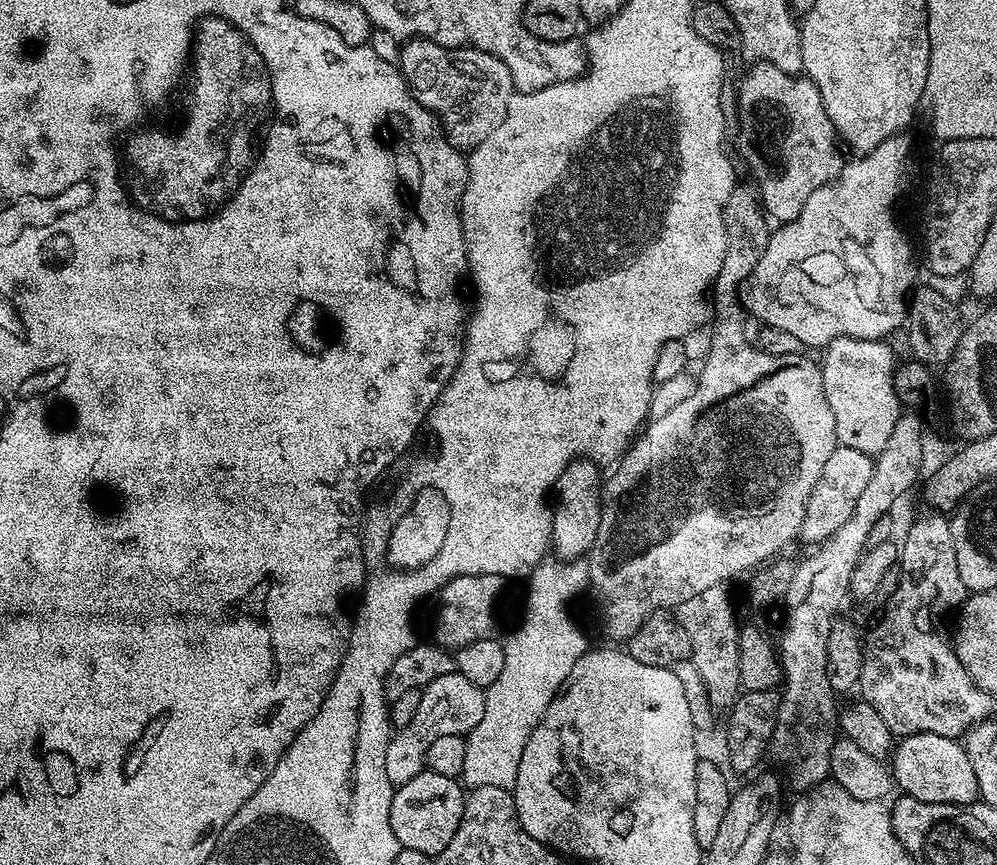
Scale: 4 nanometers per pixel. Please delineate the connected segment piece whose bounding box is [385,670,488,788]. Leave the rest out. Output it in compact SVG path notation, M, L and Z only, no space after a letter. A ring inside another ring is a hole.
M450 670L441 678L436 678L434 682L430 682L422 691L420 705L416 714L414 714L414 718L410 720L408 725L397 729L391 735L390 744L387 746L385 767L387 778L390 779L392 786L397 788L405 785L406 782L410 782L410 779L424 770L429 748L438 737L446 734L469 735L474 726L478 726L478 722L482 720L487 699L483 689L474 686L468 678L455 670Z

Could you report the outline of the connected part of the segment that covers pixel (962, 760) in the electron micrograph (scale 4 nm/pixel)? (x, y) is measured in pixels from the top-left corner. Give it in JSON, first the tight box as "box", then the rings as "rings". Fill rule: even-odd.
{"box":[890,732,979,806],"rings":[[[918,732],[912,736],[905,736],[895,745],[890,767],[895,783],[899,787],[901,784],[907,795],[922,802],[930,802],[933,806],[971,804],[979,797],[977,775],[970,764],[968,751],[953,737],[933,732]]]}

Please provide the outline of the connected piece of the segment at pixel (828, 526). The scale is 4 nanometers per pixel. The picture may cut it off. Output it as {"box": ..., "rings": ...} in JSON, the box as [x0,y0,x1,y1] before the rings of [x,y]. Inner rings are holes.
{"box":[799,446,873,546],"rings":[[[838,446],[826,458],[826,464],[818,478],[816,485],[810,490],[810,498],[806,502],[806,514],[802,518],[799,539],[805,540],[811,546],[819,546],[825,540],[832,539],[840,526],[845,525],[854,514],[854,508],[858,503],[858,497],[866,488],[866,482],[870,482],[873,457],[868,456],[862,450],[850,450]]]}

